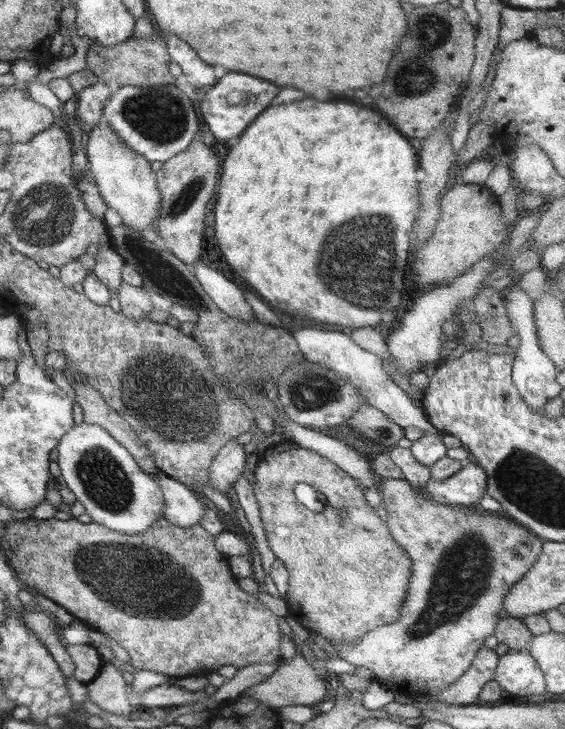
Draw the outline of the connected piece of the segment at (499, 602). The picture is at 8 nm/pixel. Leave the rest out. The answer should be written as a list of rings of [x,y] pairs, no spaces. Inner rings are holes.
[[[379,477],[379,490],[378,492],[384,498],[383,502],[388,509],[388,518],[385,522],[394,537],[396,544],[405,550],[405,553],[412,560],[412,576],[408,583],[408,590],[406,598],[401,608],[401,613],[398,620],[392,621],[390,624],[380,625],[380,628],[368,632],[364,638],[360,638],[358,644],[344,644],[334,645],[338,656],[354,666],[364,666],[368,670],[372,670],[374,680],[385,684],[388,688],[392,689],[395,693],[401,692],[406,694],[408,692],[418,695],[428,692],[430,695],[439,695],[442,689],[447,688],[447,685],[456,682],[467,670],[470,668],[476,653],[480,647],[485,647],[485,640],[487,637],[495,635],[496,623],[498,622],[498,615],[496,612],[503,610],[503,596],[508,592],[509,588],[512,588],[513,584],[516,584],[524,575],[532,569],[532,565],[538,561],[540,553],[543,549],[544,540],[536,536],[536,534],[529,532],[528,529],[522,527],[520,524],[512,521],[502,513],[488,513],[479,511],[476,508],[470,510],[460,510],[457,506],[448,506],[444,504],[436,505],[436,502],[432,502],[426,497],[420,495],[418,489],[414,488],[408,481],[404,479],[394,479]]]

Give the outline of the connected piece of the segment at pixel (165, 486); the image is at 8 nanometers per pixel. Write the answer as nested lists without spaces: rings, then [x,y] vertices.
[[[162,471],[154,473],[153,478],[160,485],[166,501],[164,519],[180,528],[190,528],[194,524],[200,524],[200,519],[204,518],[206,506],[197,495],[197,491]]]

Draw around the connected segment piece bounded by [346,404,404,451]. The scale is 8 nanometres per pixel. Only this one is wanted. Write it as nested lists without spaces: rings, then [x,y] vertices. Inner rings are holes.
[[[360,405],[356,412],[346,421],[346,426],[358,432],[359,436],[364,434],[364,438],[382,444],[384,448],[394,448],[398,441],[404,437],[404,429],[390,420],[383,412],[373,406]]]

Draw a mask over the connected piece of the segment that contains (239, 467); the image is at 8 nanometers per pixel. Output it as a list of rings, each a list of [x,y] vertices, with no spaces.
[[[237,439],[228,441],[210,463],[209,485],[214,490],[226,494],[236,479],[243,476],[247,456],[248,454],[243,451],[243,443]]]

